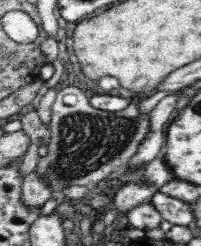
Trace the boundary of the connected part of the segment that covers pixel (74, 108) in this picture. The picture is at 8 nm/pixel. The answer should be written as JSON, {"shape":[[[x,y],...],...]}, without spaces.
{"shape":[[[73,84],[58,92],[48,127],[48,152],[38,157],[33,174],[52,192],[62,192],[70,186],[95,186],[118,167],[128,165],[142,142],[152,134],[150,112],[142,113],[138,102],[116,112],[92,108],[86,94]]]}

